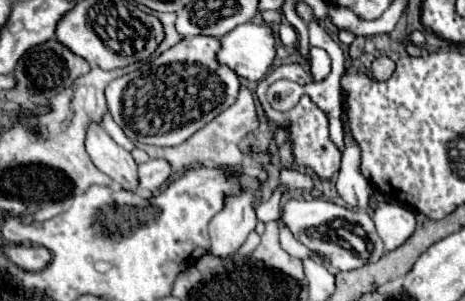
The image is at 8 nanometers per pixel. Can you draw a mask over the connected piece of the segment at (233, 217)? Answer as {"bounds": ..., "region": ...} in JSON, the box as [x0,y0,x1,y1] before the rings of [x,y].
{"bounds":[209,189,257,259],"region":[[[241,189],[235,195],[225,195],[225,205],[221,213],[217,213],[209,221],[211,253],[231,259],[233,253],[243,245],[247,235],[257,225],[253,201],[255,197],[247,189]]]}

